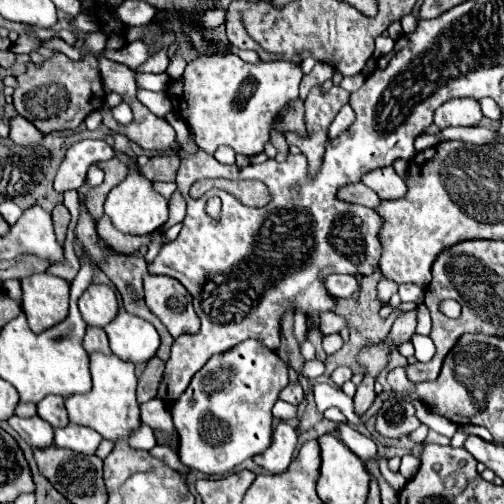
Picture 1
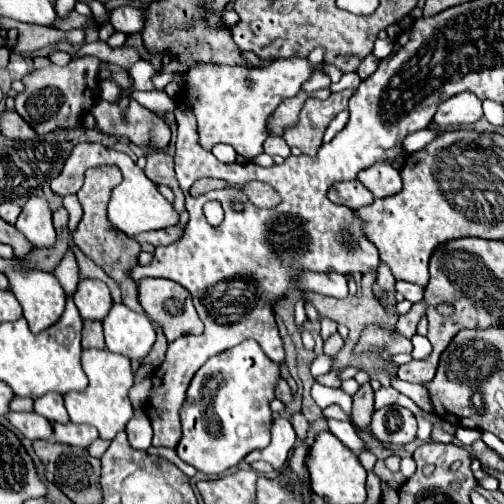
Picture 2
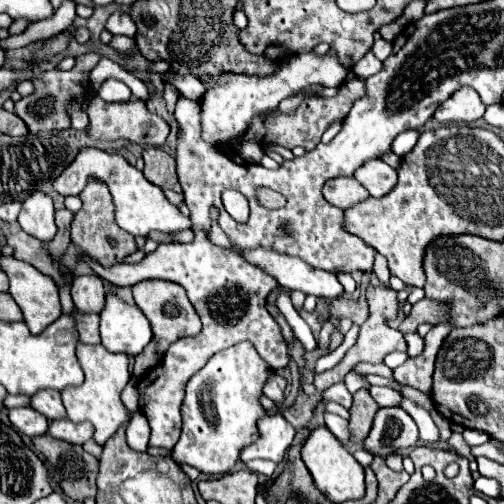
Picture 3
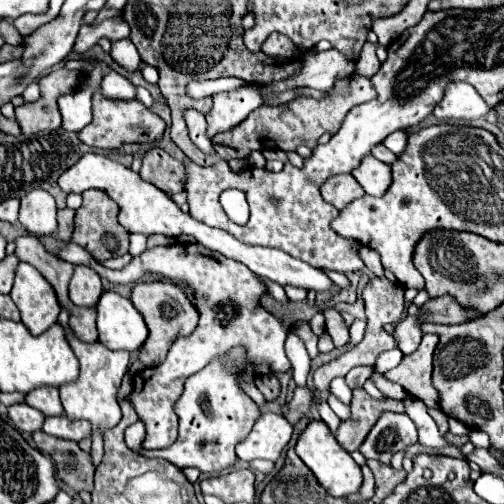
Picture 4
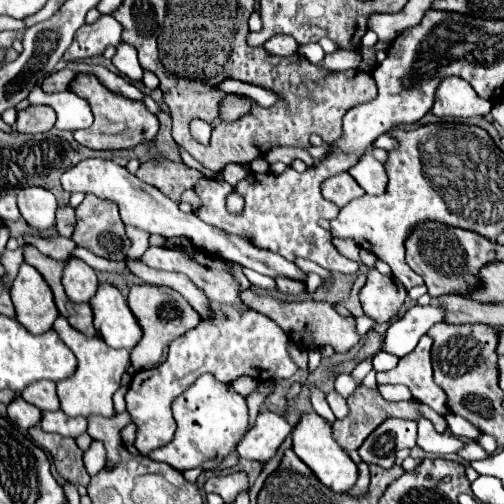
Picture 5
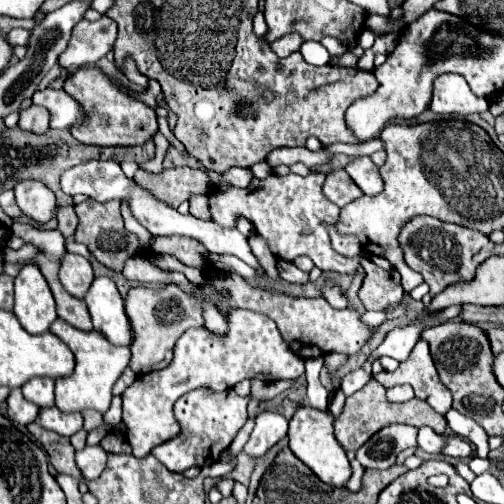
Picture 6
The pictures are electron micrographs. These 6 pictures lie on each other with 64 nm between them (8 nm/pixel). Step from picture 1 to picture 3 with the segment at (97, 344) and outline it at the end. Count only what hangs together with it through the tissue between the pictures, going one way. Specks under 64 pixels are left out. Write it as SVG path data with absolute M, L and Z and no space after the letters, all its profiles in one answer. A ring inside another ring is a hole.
M74 310L72 314L76 322L78 340L84 344L100 344L100 332L98 332L98 314L82 314Z

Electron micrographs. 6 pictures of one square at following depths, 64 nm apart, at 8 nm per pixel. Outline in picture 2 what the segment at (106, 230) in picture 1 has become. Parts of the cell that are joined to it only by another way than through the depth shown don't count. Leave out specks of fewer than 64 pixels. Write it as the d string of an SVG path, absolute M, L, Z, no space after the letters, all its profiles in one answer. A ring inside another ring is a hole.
M173 226L166 229L153 230L141 233L136 237L139 244L150 243L155 247L169 245L179 240L183 235L183 229Z

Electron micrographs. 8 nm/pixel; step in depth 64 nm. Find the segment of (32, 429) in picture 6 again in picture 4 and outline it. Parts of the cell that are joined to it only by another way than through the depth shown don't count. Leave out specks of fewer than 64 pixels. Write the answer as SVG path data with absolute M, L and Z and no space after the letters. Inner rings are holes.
M42 430L32 434L34 444L40 452L48 452L56 466L56 474L62 482L66 482L76 494L80 490L92 490L94 484L94 468L88 460L88 454L80 450L80 446L72 440L50 436Z

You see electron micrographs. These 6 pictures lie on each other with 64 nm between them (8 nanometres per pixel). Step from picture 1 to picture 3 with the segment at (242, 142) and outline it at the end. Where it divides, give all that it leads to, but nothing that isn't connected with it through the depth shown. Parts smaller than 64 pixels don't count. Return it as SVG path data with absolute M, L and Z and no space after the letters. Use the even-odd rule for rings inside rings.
M328 50L328 54L318 56L314 52L306 52L306 54L292 54L286 60L280 62L280 68L276 74L272 76L244 76L244 74L220 74L220 76L202 76L200 80L208 82L212 88L204 94L204 98L200 100L202 106L202 138L210 144L220 144L220 142L228 142L232 144L234 152L248 164L260 164L264 150L260 144L256 142L244 142L238 144L238 138L246 132L250 120L256 114L262 114L266 110L272 110L280 104L280 100L292 96L294 92L312 86L312 84L320 84L324 88L334 88L340 86L346 76L348 76L348 68L344 68L338 62L336 52Z

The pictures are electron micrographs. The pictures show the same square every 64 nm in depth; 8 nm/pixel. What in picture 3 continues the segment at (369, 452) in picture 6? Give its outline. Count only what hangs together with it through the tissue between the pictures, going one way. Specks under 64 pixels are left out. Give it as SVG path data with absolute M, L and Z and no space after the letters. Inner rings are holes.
M380 408L374 426L364 440L364 450L386 458L388 454L414 446L418 442L418 428L402 408Z

